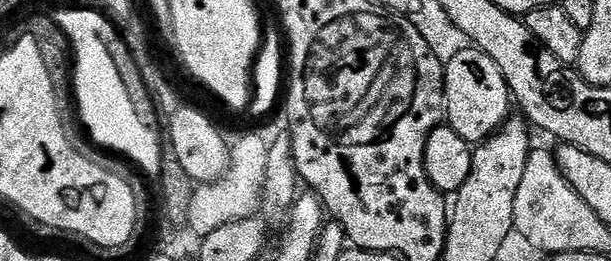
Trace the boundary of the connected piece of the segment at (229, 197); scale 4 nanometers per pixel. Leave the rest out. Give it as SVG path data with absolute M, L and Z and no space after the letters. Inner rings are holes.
M237 140L230 146L231 158L235 160L235 172L227 173L220 181L211 184L200 184L189 203L187 229L195 232L199 239L205 238L217 227L225 227L230 221L239 221L256 208L263 188L263 168L267 158L267 149L259 149L255 141L251 145L241 145ZM247 157L247 161L243 161Z

